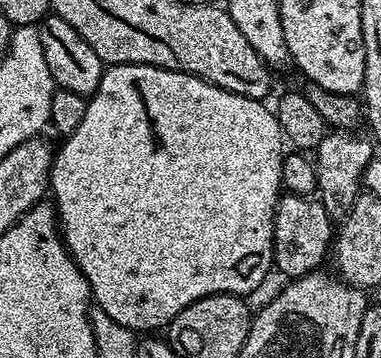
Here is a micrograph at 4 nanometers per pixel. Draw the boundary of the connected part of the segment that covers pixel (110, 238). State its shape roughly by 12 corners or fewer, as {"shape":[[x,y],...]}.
{"shape":[[105,69],[50,194],[137,332],[273,273],[259,98]]}

